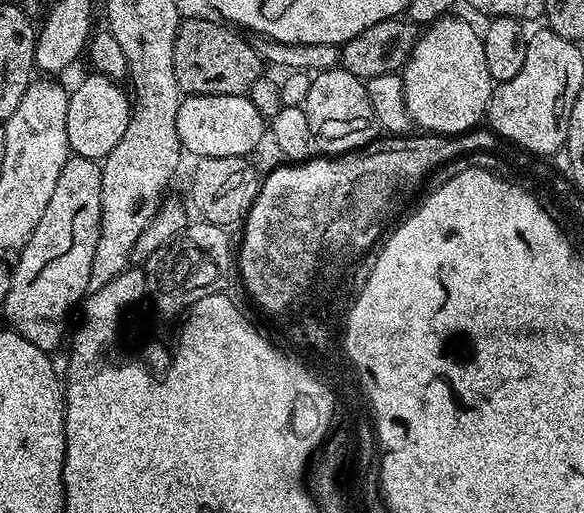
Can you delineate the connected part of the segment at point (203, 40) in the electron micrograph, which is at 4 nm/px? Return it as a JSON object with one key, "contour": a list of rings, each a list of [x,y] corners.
{"contour":[[[185,18],[181,22],[174,41],[174,77],[178,77],[184,95],[247,95],[250,85],[254,85],[254,81],[265,74],[266,64],[243,34],[215,18],[212,19]]]}

